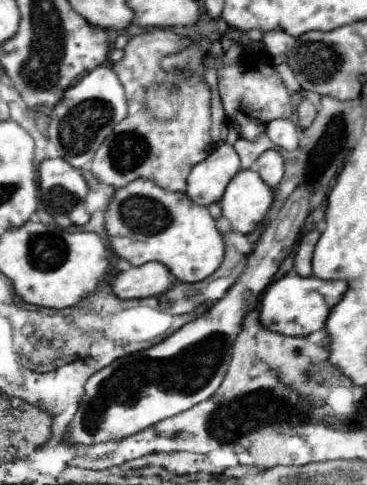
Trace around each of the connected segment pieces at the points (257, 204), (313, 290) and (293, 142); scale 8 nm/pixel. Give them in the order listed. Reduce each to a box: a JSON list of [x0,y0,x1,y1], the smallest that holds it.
[[220,171,272,235],[260,271,348,335],[266,119,300,151]]

